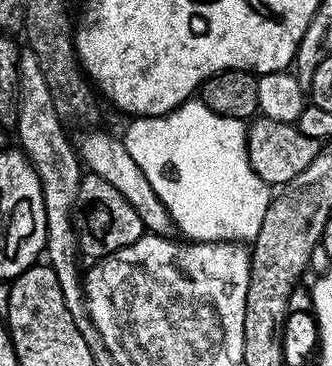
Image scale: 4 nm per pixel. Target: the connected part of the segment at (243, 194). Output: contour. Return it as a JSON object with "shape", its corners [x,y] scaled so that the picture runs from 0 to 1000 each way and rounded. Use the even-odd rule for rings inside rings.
{"shape":[[[572,268],[500,317],[419,317],[386,331],[389,352],[370,361],[383,421],[407,432],[407,454],[431,464],[455,519],[503,563],[524,615],[545,623],[542,642],[581,661],[756,661],[792,617],[792,585],[804,585],[816,544],[813,505],[768,475],[750,440],[738,377],[744,339],[735,328],[648,311],[648,301]]]}

